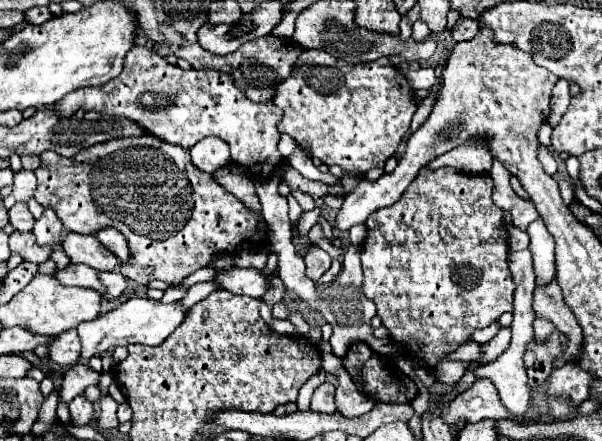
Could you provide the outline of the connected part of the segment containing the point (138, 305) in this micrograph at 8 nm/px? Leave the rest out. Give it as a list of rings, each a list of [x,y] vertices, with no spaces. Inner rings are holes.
[[[130,298],[118,308],[100,314],[98,318],[90,322],[80,322],[78,324],[78,336],[82,342],[82,362],[88,362],[92,356],[102,356],[110,352],[116,346],[128,346],[128,344],[148,344],[148,346],[158,346],[162,344],[186,318],[188,308],[182,304],[160,304],[150,298]]]

